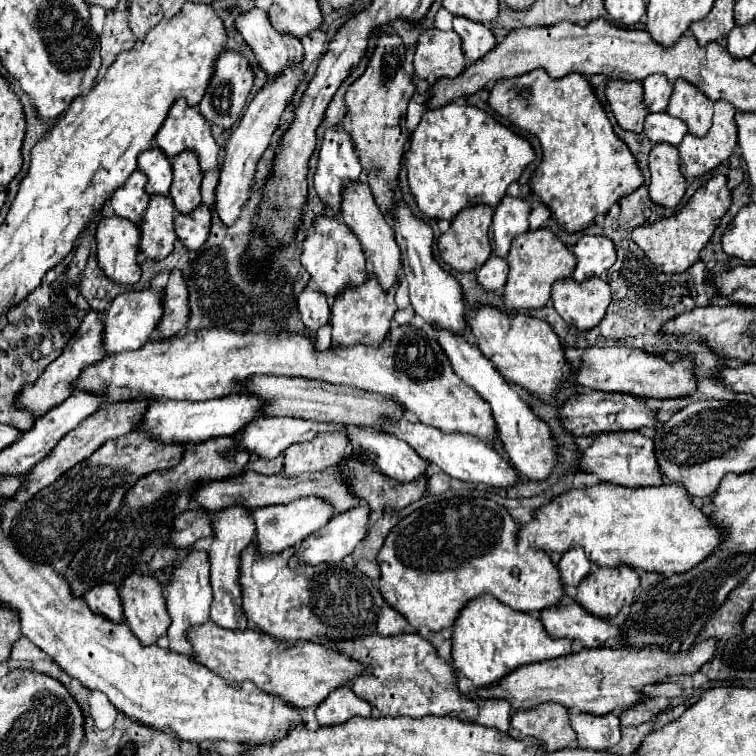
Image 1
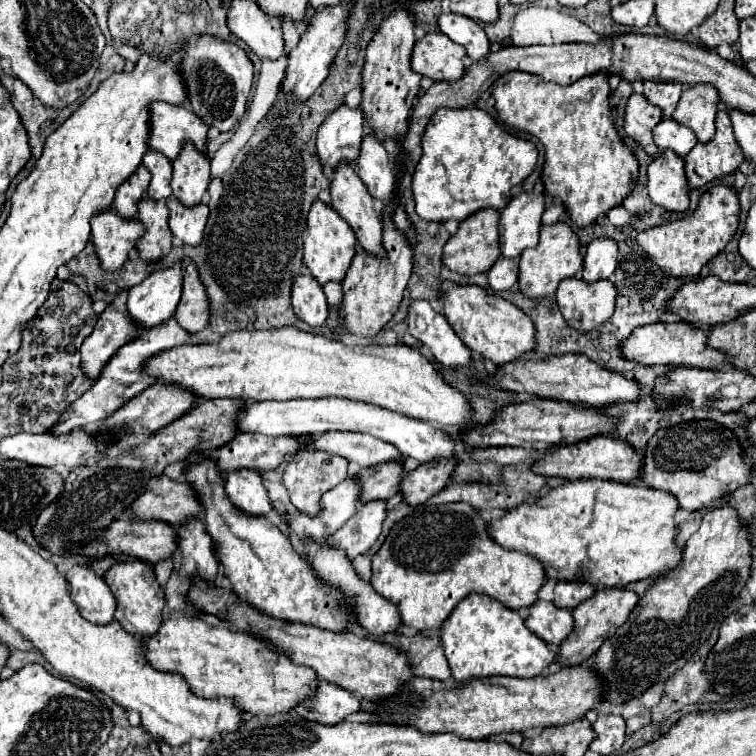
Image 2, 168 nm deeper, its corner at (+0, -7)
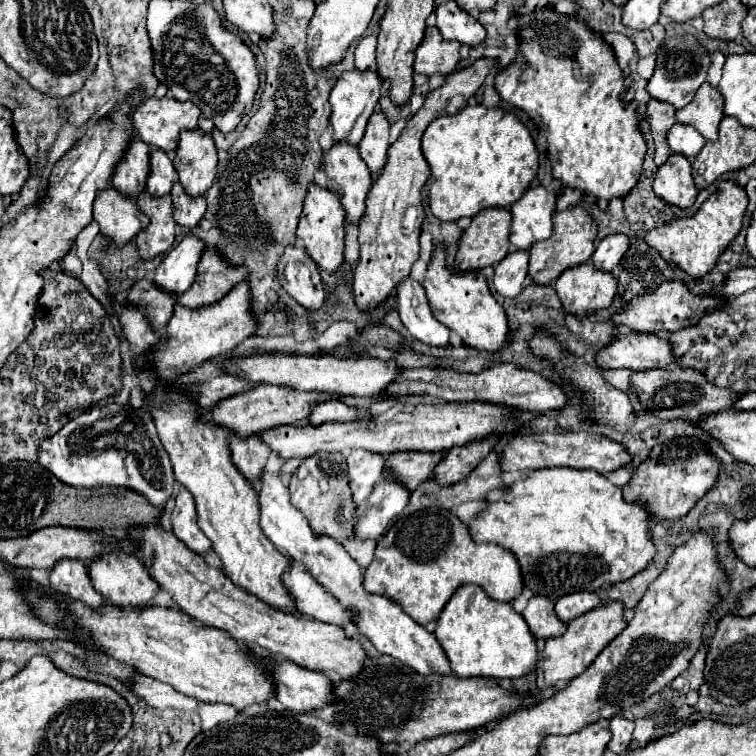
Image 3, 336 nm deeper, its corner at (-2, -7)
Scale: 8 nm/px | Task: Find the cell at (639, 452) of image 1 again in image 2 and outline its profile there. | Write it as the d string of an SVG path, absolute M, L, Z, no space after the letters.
M596 435L584 441L578 441L574 445L558 447L552 453L546 453L532 471L544 477L562 477L562 479L612 479L620 483L632 483L640 477L642 455L634 451L634 447L626 441L620 441L616 437L604 437Z

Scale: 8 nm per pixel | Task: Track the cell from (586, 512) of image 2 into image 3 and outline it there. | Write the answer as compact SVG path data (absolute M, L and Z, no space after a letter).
M552 467L530 471L528 477L514 481L510 491L498 501L488 501L486 511L482 511L468 527L476 543L496 543L512 551L520 561L524 585L536 595L560 597L574 591L598 591L606 583L614 585L644 571L656 557L656 547L650 537L652 523L648 507L638 501L624 501L622 487L610 483L604 475L596 471Z

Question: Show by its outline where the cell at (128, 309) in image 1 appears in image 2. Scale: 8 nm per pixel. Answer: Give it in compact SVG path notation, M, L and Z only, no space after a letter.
M176 263L168 269L158 269L144 279L144 283L130 289L128 311L132 319L144 329L162 325L174 315L182 295L184 265Z

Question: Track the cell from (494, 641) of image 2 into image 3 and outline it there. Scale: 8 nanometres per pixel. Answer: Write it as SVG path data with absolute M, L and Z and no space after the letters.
M462 585L458 589L456 597L440 613L434 635L458 677L520 679L536 671L536 637L532 637L524 617L510 603L490 599L478 585Z

